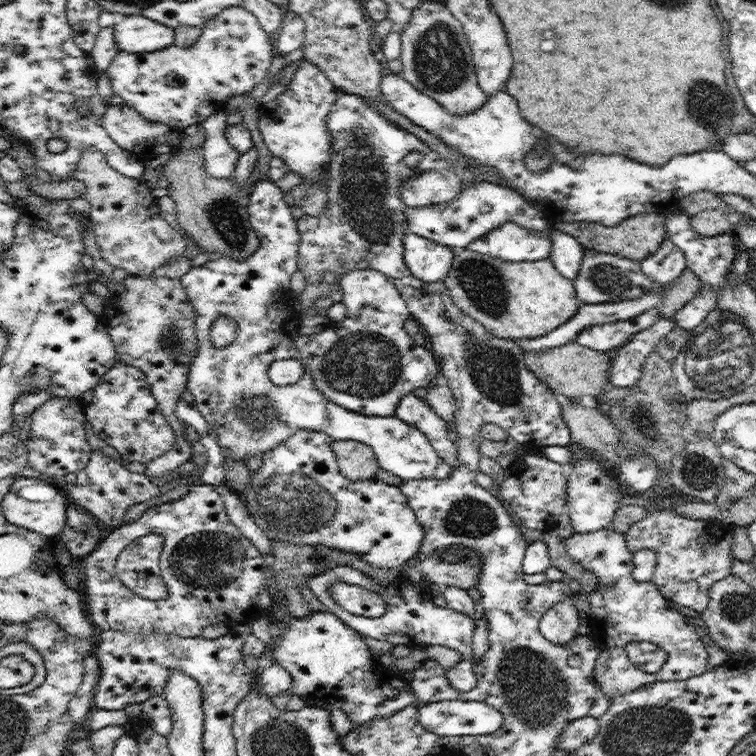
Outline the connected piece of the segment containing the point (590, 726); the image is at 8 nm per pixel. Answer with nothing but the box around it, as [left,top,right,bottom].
[557,716,598,751]

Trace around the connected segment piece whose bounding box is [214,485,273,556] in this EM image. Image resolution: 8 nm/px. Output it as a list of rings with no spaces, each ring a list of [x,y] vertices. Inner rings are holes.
[[[215,485],[216,492],[224,501],[230,522],[240,530],[240,532],[252,541],[252,544],[258,548],[261,554],[272,556],[272,544],[270,539],[262,532],[262,529],[254,522],[249,515],[246,505],[239,498],[237,491],[230,490],[226,485]]]

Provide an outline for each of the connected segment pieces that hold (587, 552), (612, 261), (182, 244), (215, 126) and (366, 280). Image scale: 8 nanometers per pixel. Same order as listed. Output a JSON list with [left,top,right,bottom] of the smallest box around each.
[[565,527,710,701],[573,248,654,304],[71,148,187,277],[202,110,239,178],[295,269,440,417]]

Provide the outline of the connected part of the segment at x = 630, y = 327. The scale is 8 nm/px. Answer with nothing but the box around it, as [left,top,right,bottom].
[575,308,660,355]

